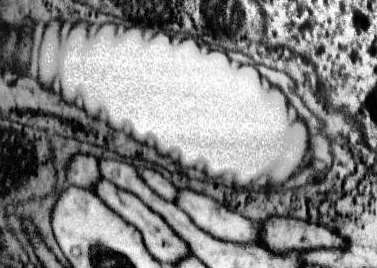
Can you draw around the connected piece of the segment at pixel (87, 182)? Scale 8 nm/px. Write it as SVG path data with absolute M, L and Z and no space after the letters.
M77 154L71 160L71 164L69 164L67 180L73 186L79 186L79 188L85 188L85 190L95 192L95 184L101 180L101 172L99 172L97 158Z

